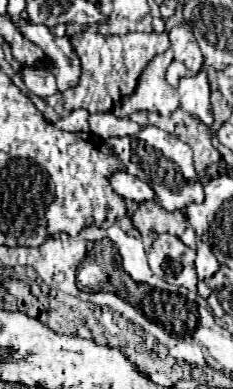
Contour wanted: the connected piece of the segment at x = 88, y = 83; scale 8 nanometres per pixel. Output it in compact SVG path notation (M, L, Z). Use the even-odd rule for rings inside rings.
M83 31L71 37L71 43L81 59L83 75L77 87L71 87L63 93L65 109L81 109L85 107L89 113L105 113L111 111L113 105L120 103L121 96L131 95L139 83L141 71L147 63L169 49L169 35L163 33L127 33L127 35L101 35Z

